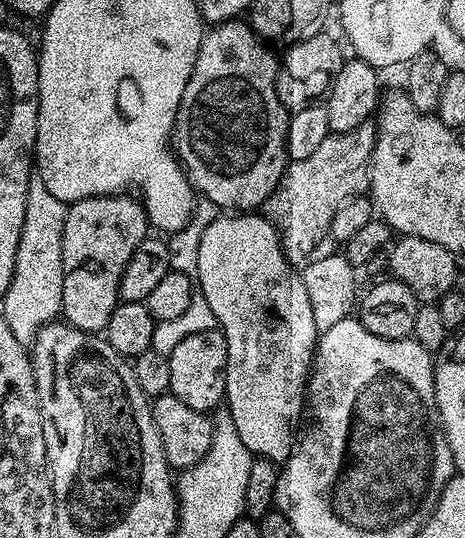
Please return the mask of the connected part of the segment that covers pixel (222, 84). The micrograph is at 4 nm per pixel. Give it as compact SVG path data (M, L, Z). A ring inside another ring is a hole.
M229 20L216 25L207 31L198 48L198 60L194 60L194 72L190 76L190 84L186 84L186 92L182 92L182 104L178 108L176 126L172 130L174 153L180 159L193 187L203 197L209 198L217 208L228 212L252 212L263 207L264 201L274 192L276 185L284 174L284 167L289 161L288 157L288 120L290 112L282 104L276 91L276 76L278 73L278 58L271 54L269 47L256 37L256 31L244 20Z

